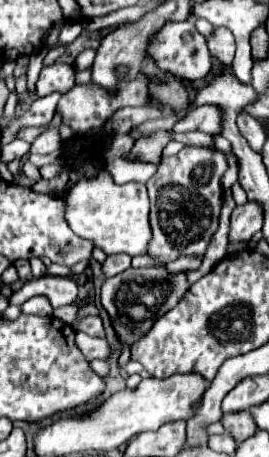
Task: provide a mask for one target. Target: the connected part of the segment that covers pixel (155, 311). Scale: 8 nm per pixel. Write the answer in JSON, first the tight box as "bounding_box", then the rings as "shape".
{"bounding_box":[101,266,189,346],"shape":[[[165,266],[153,268],[127,268],[125,272],[107,278],[101,288],[101,304],[111,318],[111,326],[121,340],[123,346],[131,346],[139,334],[151,328],[155,318],[167,314],[167,310],[175,308],[177,302],[187,294],[189,282],[187,272],[169,272]]]}

